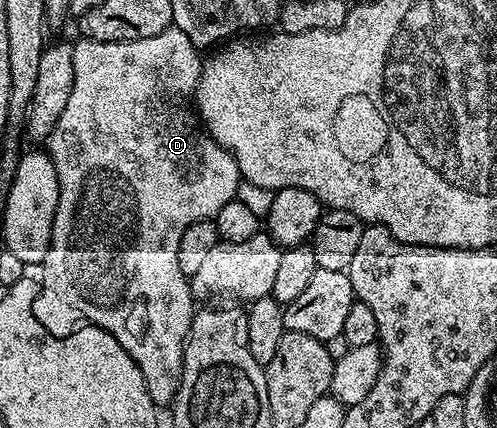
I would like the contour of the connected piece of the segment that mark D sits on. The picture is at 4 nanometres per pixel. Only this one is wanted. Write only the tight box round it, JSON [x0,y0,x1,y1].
[41,26,241,406]

